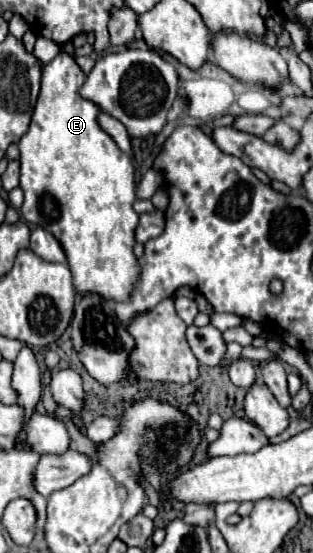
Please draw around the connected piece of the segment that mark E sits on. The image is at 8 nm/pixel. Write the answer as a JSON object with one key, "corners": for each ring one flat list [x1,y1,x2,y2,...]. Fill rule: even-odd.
{"corners":[[59,54,57,58,53,58,45,68,43,68,43,78,41,78,41,94,39,94,39,100,37,100,37,106,33,110,33,118,31,118,31,126,29,130,23,134,23,138,19,140,19,150,21,150,21,190,25,192,25,200,23,200,23,206,21,206,21,216,31,222,31,224,37,224,41,228,45,228,47,232,51,232,57,242,61,244,65,256,67,256,67,264,73,272,73,288,81,294,99,294,101,298,107,298,107,300,113,300,113,302,127,302,129,296,133,294,133,288,135,284,139,282,139,262,137,262,137,256,133,254,133,246,135,246,135,228,137,228,137,222,139,222,139,214,133,210,133,202,135,202,135,170,133,170,133,164,131,164,131,158,119,150,119,146,113,142,113,138,109,134,105,134,101,130,101,126,97,124,97,116,99,116,99,108,97,104,89,102,89,100,83,100,79,96,79,88,83,86,85,82,85,74,83,70,75,64,75,60,69,56,69,54]]}

